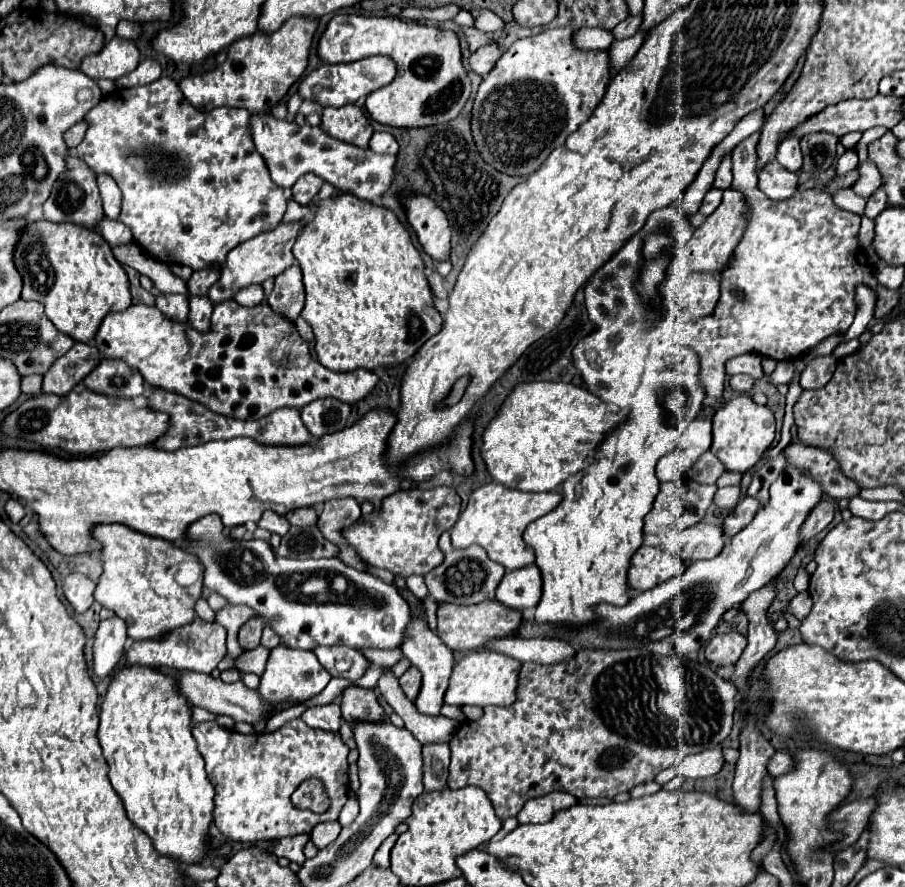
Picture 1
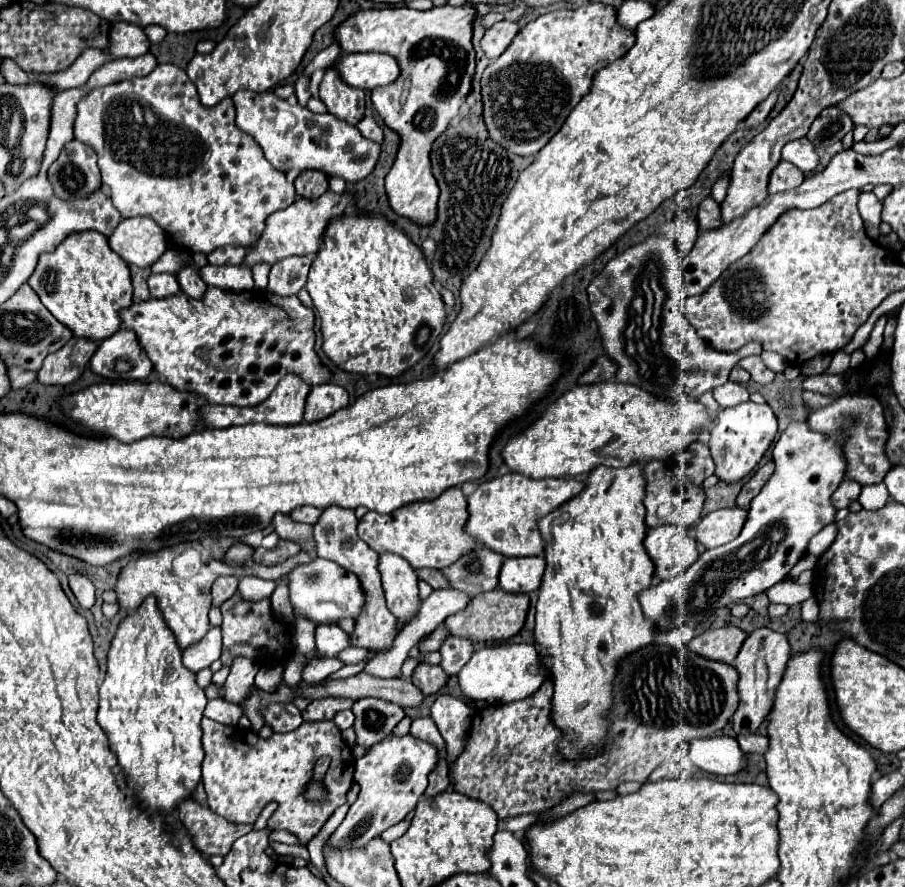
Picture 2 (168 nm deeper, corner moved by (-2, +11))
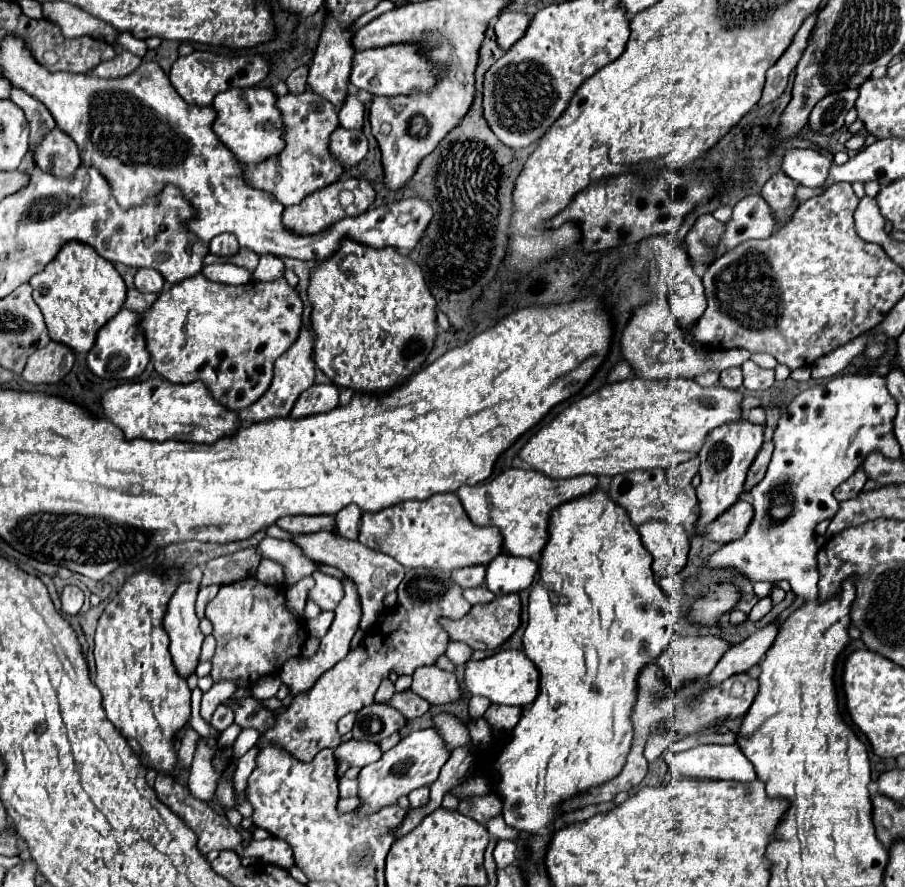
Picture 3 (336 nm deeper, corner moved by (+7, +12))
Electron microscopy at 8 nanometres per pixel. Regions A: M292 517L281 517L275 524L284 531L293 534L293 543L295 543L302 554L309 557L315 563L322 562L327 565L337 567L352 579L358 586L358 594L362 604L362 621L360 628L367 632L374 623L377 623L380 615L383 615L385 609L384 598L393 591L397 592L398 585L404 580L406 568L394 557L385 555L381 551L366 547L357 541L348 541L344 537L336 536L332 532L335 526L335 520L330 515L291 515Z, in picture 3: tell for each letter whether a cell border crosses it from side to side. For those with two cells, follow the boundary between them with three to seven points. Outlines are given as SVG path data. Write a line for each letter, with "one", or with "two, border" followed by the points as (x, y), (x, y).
A: two, border (330, 532), (328, 530), (318, 530), (316, 532), (293, 534)

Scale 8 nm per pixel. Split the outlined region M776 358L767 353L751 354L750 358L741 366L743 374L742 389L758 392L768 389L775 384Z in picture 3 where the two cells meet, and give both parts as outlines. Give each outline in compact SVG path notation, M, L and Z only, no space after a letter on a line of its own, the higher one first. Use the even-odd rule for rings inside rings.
M763 352L751 354L749 359L754 361L754 363L756 363L756 365L758 365L759 367L763 367L763 369L775 370L776 365L779 364L778 361L776 361L776 358Z
M749 358L741 366L743 374L742 389L749 392L758 392L768 389L775 384L775 370L763 369L754 363Z

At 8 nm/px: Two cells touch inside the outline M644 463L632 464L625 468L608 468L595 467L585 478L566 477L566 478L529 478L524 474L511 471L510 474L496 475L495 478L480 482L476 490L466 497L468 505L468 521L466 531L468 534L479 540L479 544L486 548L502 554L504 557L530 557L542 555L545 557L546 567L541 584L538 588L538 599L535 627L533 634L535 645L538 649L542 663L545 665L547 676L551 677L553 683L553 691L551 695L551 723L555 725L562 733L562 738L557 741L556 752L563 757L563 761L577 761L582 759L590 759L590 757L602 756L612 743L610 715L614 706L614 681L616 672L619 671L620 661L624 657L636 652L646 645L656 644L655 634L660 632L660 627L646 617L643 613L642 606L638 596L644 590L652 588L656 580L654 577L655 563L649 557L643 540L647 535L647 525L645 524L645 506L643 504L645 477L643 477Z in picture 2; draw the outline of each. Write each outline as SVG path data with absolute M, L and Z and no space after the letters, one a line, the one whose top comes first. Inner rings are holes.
M644 463L632 464L630 467L625 468L608 468L608 467L595 467L587 476L585 476L586 487L578 496L571 498L553 512L547 514L544 518L539 519L538 527L541 531L541 537L545 541L544 555L546 567L541 584L538 588L538 599L536 614L535 614L535 627L533 634L535 645L538 649L539 656L542 663L545 665L547 676L551 677L553 683L553 691L551 695L551 723L555 725L562 733L562 738L557 741L556 752L563 757L563 761L577 761L582 759L590 759L590 757L602 756L607 751L607 748L612 743L610 715L612 707L614 706L614 681L616 672L619 671L620 661L624 657L636 652L641 648L646 648L646 645L656 644L655 634L660 632L660 627L646 617L643 613L642 606L639 602L638 596L644 590L652 588L656 580L654 577L655 563L649 557L647 549L645 548L643 540L647 535L647 525L645 524L645 506L643 504L645 477L643 477Z
M513 471L496 475L480 482L473 494L466 497L466 531L479 540L479 544L504 557L543 556L545 541L538 527L539 519L578 496L585 487L585 478L578 477L536 479Z

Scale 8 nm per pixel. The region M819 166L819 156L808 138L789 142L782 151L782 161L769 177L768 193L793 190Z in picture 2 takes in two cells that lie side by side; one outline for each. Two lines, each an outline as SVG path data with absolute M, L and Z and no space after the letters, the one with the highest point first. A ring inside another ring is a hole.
M806 137L793 140L783 147L782 161L791 162L806 176L819 166L817 151Z
M781 161L781 163L771 172L768 193L775 194L793 190L793 188L802 184L806 177L804 172L801 172L801 170L791 164L791 162Z

